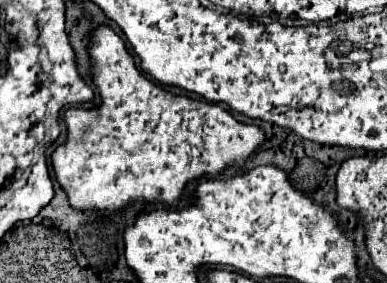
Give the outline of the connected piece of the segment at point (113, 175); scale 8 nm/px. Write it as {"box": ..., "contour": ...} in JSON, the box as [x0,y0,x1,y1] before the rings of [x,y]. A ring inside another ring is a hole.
{"box":[50,24,266,212],"contour":[[[100,24],[90,32],[88,54],[90,76],[100,92],[100,106],[90,110],[70,108],[70,114],[66,114],[64,120],[68,128],[66,142],[60,144],[50,156],[56,180],[68,194],[74,210],[118,212],[138,200],[144,200],[146,204],[176,206],[190,182],[202,176],[219,175],[226,168],[242,168],[254,150],[266,142],[266,132],[262,128],[234,120],[222,106],[190,96],[174,96],[156,82],[148,80],[138,72],[126,44],[108,24]]]}

